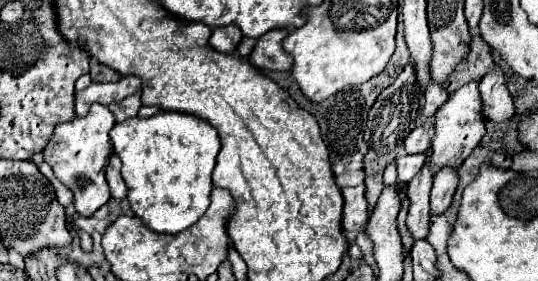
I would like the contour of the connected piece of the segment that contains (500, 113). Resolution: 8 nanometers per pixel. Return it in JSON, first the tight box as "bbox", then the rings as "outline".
{"bbox":[478,67,514,123],"outline":[[[494,67],[494,71],[482,79],[478,89],[482,97],[484,119],[500,123],[514,115],[514,101],[504,85],[504,73],[500,71],[500,67]]]}

